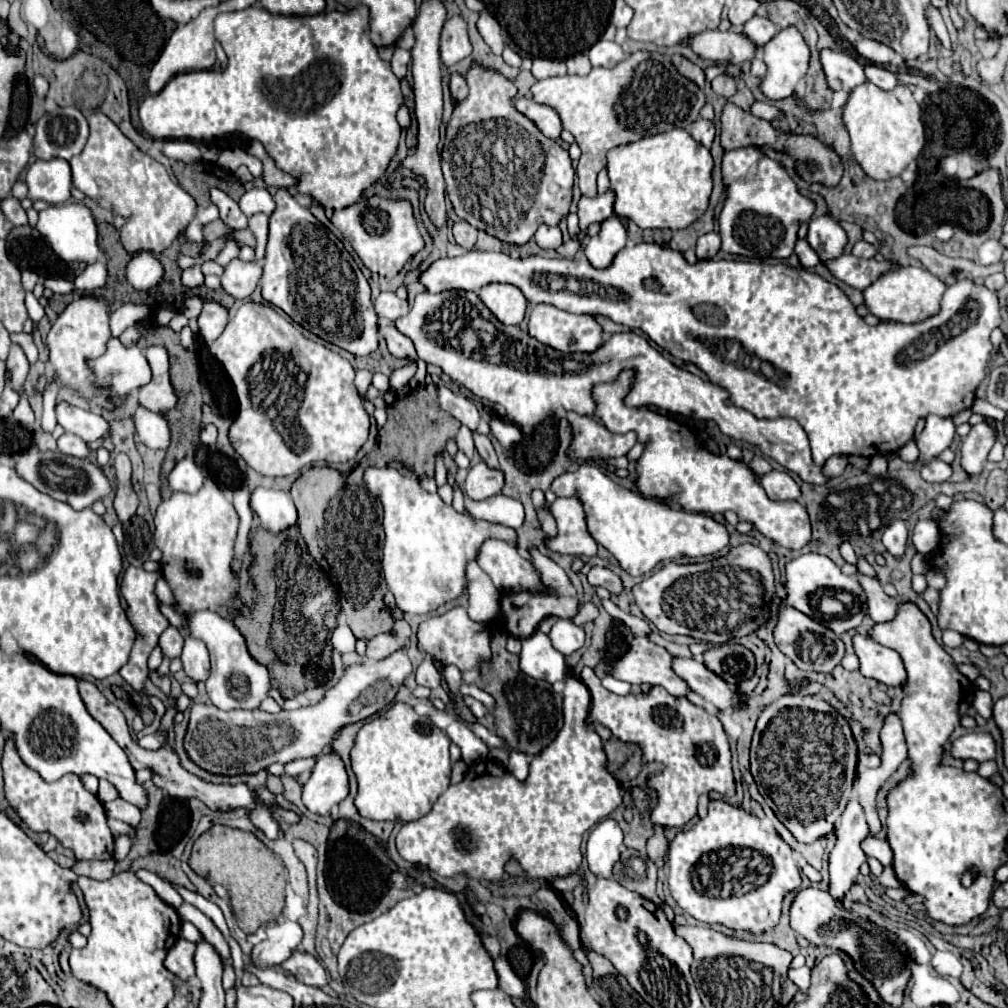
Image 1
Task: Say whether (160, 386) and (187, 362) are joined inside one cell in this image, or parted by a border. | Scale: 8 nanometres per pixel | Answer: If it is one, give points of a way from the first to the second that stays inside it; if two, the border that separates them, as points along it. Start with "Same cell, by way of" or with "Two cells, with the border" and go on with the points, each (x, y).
Two cells, with the border (163, 347), (167, 348), (168, 354), (170, 355), (171, 381), (173, 387), (175, 388), (175, 393), (178, 395), (177, 408), (167, 413)

